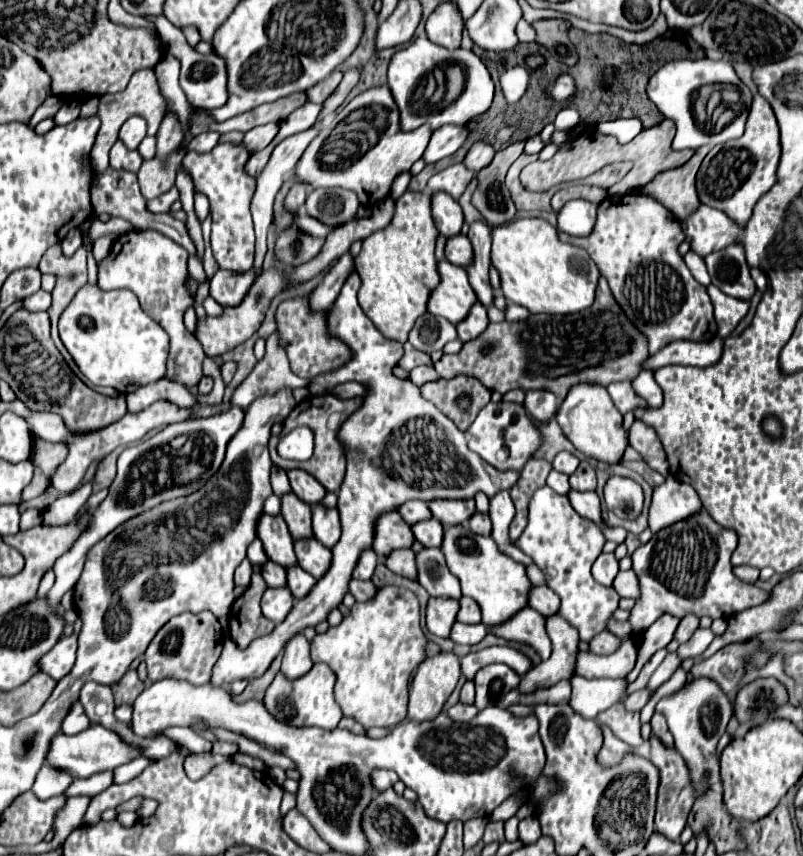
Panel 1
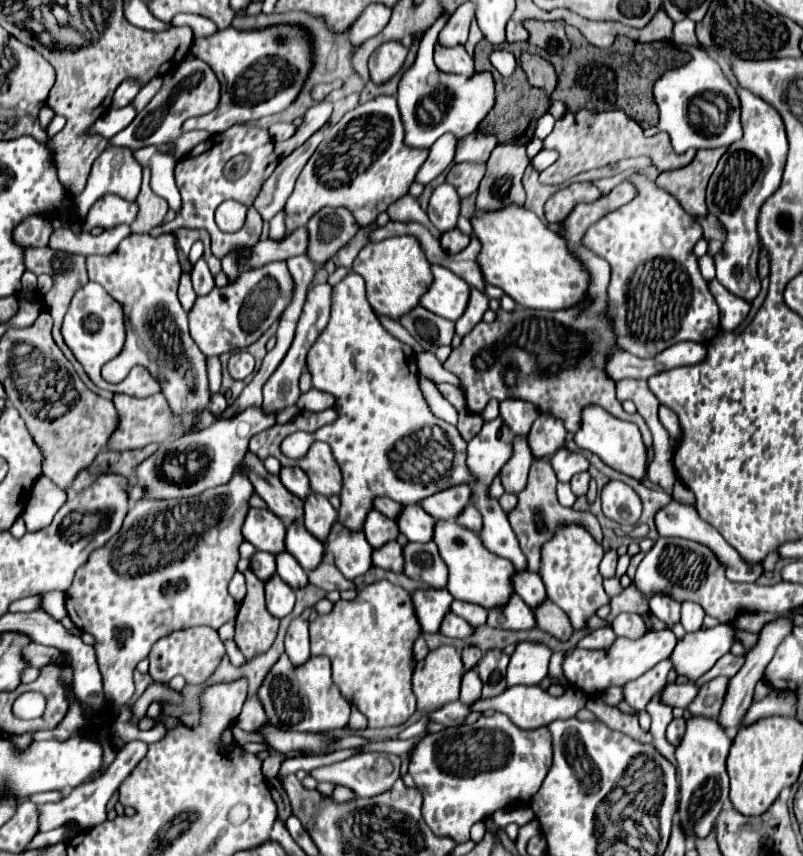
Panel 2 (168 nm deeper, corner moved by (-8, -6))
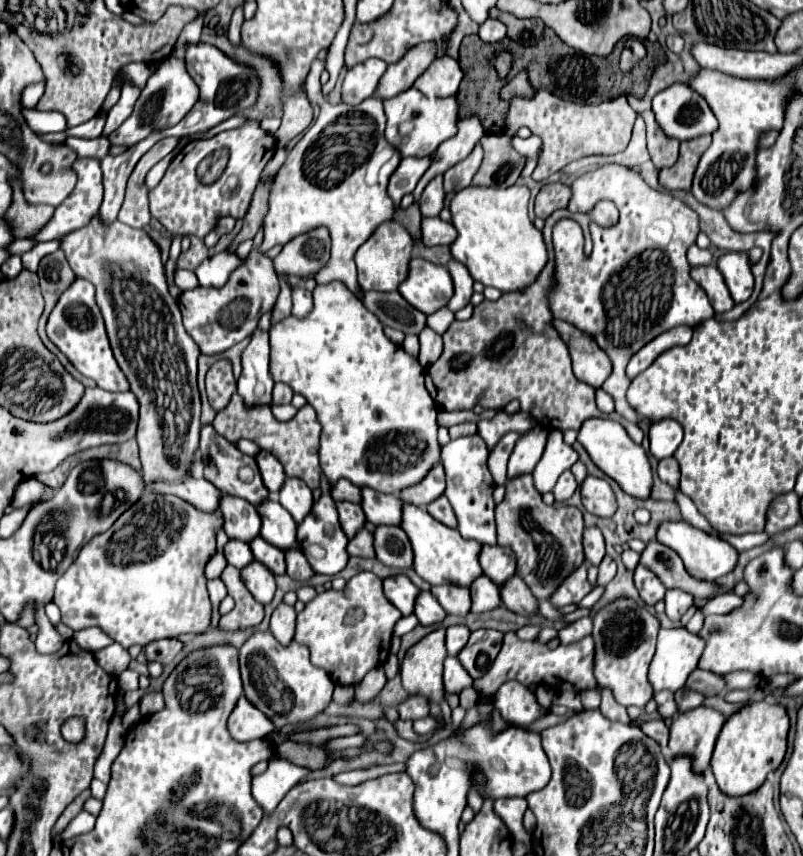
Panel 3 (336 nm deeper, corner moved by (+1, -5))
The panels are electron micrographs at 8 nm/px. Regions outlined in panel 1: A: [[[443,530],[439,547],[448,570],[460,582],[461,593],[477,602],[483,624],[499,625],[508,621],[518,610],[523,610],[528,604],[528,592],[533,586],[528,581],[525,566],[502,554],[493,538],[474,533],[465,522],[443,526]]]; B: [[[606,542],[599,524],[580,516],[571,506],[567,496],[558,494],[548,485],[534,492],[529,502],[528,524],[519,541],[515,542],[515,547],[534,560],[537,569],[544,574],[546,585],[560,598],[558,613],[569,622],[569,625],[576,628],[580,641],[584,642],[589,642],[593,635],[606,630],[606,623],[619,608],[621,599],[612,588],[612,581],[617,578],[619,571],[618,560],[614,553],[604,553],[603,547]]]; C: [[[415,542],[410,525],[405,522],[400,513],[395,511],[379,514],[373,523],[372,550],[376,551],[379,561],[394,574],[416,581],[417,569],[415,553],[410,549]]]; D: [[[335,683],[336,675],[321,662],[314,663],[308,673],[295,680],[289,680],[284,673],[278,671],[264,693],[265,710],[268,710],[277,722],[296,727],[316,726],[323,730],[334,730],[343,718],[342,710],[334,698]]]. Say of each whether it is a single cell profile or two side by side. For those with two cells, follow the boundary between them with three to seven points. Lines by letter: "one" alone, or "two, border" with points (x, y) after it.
A: one
B: two, border (603, 551), (592, 563), (590, 572), (599, 583), (611, 587)
C: two, border (409, 549), (392, 549), (382, 561)
D: one

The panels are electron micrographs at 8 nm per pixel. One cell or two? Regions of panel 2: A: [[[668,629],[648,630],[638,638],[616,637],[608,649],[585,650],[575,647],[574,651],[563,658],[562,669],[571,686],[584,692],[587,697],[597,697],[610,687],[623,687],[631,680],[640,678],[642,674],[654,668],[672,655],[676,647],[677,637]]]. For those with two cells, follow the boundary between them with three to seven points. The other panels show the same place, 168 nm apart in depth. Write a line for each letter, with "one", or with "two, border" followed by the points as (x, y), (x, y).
A: one

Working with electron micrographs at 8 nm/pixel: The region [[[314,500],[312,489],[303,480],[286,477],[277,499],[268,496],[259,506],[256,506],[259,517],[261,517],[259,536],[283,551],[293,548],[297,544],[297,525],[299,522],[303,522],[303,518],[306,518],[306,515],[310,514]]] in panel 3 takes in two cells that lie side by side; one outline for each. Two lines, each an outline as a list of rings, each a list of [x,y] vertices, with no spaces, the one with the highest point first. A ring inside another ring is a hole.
[[[286,477],[278,494],[279,503],[287,510],[296,523],[303,522],[303,518],[310,514],[315,500],[312,489],[303,480]]]
[[[268,496],[256,508],[261,517],[259,536],[283,551],[297,544],[298,523],[284,510],[279,500]]]

